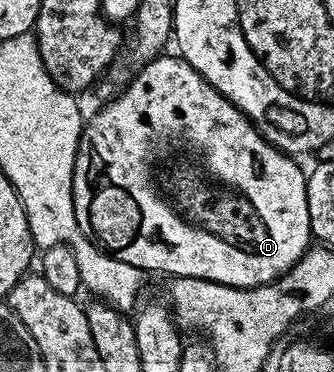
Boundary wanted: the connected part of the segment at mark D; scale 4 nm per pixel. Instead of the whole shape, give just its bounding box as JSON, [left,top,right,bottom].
[73,53,311,287]

